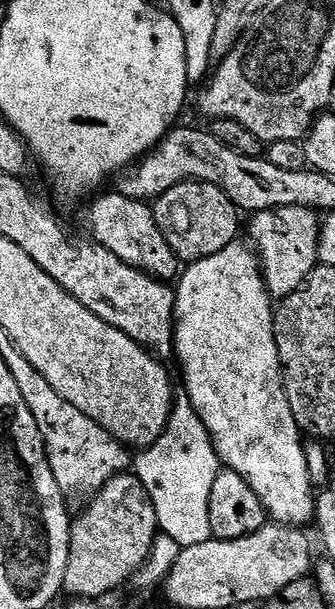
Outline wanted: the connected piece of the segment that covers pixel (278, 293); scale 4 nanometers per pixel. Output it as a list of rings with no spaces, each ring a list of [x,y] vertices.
[[[288,206],[278,210],[259,210],[252,215],[252,218],[249,234],[253,237],[252,245],[261,263],[261,275],[265,278],[265,287],[274,299],[280,300],[291,296],[291,292],[298,290],[307,280],[309,273],[319,265],[318,211],[309,210],[306,206]]]

